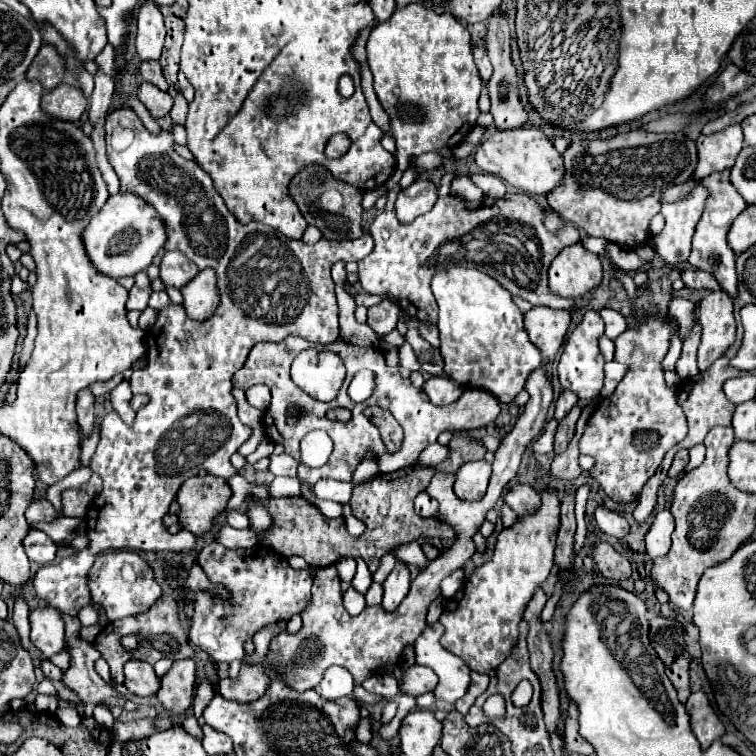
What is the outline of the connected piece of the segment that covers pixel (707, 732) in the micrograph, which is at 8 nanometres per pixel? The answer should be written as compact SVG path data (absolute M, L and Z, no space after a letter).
M692 692L688 702L686 702L688 714L690 714L690 724L692 732L698 738L702 750L706 750L714 740L722 738L724 734L724 724L716 710L712 708L708 694L706 692Z

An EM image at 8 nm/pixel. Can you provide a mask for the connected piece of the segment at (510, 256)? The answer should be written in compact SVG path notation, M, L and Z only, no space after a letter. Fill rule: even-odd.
M504 194L502 198L480 198L476 202L466 202L458 196L442 196L434 204L434 208L420 218L416 218L412 224L402 226L396 218L394 212L380 212L374 222L370 224L370 236L374 238L374 250L358 262L358 278L362 288L368 294L378 294L378 296L394 296L400 310L410 316L418 318L418 322L424 324L436 324L438 322L438 306L430 290L430 280L434 274L440 270L446 270L450 266L466 266L466 268L478 268L484 274L494 276L512 296L520 296L528 300L530 304L538 306L550 306L550 308L572 308L572 300L560 298L550 292L548 288L548 268L550 262L558 256L558 252L564 246L570 246L580 240L580 234L574 224L564 222L564 226L558 232L550 232L544 224L546 210L534 196L528 194Z

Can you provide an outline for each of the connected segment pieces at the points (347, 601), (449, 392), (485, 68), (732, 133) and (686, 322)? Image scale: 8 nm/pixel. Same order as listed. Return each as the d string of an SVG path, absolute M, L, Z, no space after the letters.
M352 586L344 592L344 608L350 612L350 614L360 614L364 610L364 596L360 592L356 592Z
M430 376L422 390L428 394L430 402L436 406L452 404L462 396L462 386L446 376Z
M474 46L474 64L476 64L478 72L480 72L482 82L488 82L488 78L492 76L492 64L490 64L490 60L488 60L484 48Z
M740 124L728 126L722 132L700 136L696 140L698 146L698 164L692 174L692 180L700 182L704 176L712 172L722 172L734 166L738 152L744 148L744 136Z
M672 296L668 302L668 314L672 314L680 322L680 338L686 336L686 330L690 330L692 310L694 310L694 304L688 298Z

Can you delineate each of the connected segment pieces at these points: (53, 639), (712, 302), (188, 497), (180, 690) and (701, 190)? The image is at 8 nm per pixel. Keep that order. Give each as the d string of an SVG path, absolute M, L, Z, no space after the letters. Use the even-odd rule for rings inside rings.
M38 606L28 614L30 640L44 656L54 656L64 648L64 620L62 612L52 606Z
M710 292L698 306L698 322L702 324L702 342L698 348L698 368L708 370L714 360L734 344L736 324L732 314L732 298L724 292Z
M192 476L178 490L178 524L194 536L204 536L212 530L212 522L224 512L232 490L224 478Z
M192 658L176 660L172 668L162 676L162 686L158 690L158 700L168 710L170 716L184 716L194 698L196 684L196 662Z
M696 184L690 194L676 202L664 202L660 214L666 218L662 234L654 236L656 252L670 264L680 264L688 260L690 240L694 236L694 226L698 224L708 190L702 184Z

